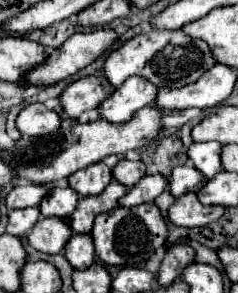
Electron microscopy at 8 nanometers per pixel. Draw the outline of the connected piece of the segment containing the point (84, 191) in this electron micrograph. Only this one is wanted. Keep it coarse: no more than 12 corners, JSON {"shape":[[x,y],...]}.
{"shape":[[104,163],[76,171],[68,177],[80,197],[100,195],[110,181]]}

